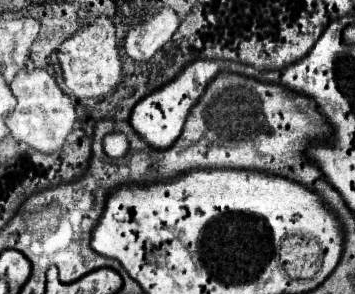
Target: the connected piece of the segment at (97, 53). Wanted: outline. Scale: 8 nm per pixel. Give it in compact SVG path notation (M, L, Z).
M98 17L94 23L80 27L58 47L58 61L66 87L78 99L108 95L120 83L122 77L122 61L118 55L114 23L108 17Z

